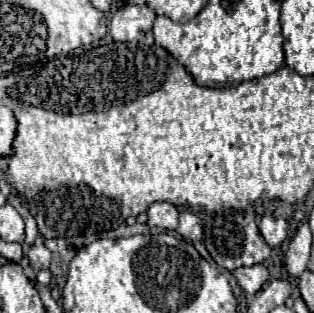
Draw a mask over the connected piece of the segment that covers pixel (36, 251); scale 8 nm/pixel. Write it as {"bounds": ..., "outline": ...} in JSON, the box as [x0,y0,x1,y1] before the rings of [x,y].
{"bounds":[27,242,51,270],"outline":[[[35,242],[27,256],[29,256],[29,262],[35,270],[45,270],[51,264],[51,252],[47,250],[47,246],[43,242]]]}

